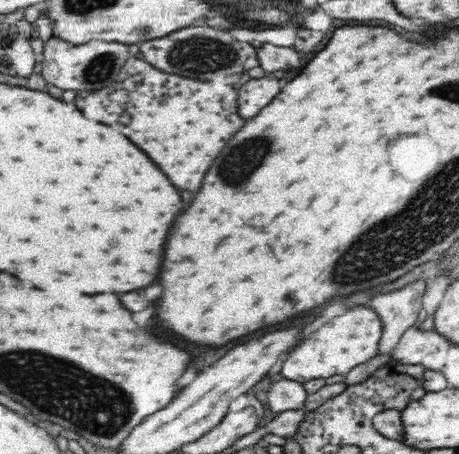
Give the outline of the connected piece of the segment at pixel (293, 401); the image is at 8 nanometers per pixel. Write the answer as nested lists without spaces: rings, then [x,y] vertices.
[[[282,379],[275,383],[269,383],[267,392],[267,405],[274,414],[285,410],[298,410],[304,408],[308,396],[302,383]]]

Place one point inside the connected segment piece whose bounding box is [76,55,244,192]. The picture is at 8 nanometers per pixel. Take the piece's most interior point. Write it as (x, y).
(180, 123)

